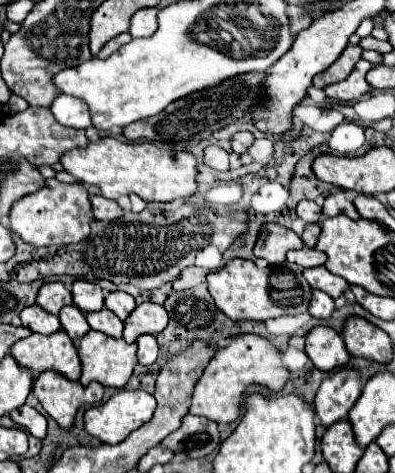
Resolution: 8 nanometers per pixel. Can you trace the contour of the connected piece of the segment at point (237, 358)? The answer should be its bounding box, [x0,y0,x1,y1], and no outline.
[191,335,289,423]

